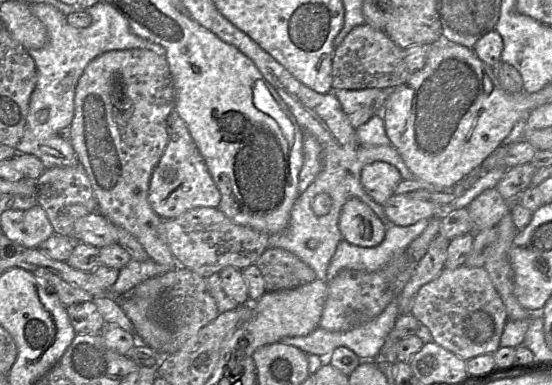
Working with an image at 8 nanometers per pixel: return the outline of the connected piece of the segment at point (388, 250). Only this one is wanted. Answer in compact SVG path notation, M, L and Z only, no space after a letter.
M423 219L409 226L390 225L384 240L375 247L360 247L346 242L339 242L329 263L326 280L330 281L345 269L374 272L382 269L395 256L403 254L410 243L427 228L431 219Z

